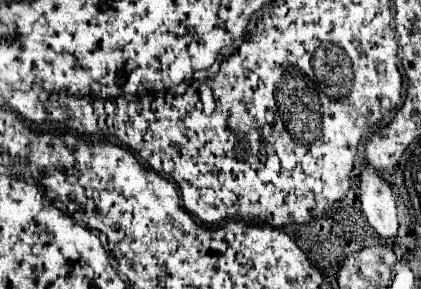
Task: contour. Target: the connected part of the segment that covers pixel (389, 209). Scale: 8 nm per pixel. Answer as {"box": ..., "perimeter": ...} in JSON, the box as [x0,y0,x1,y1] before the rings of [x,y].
{"box":[360,164,398,240],"perimeter":[[[368,164],[364,166],[360,176],[360,202],[364,216],[378,232],[378,236],[384,240],[394,240],[398,230],[396,198],[390,184]]]}

